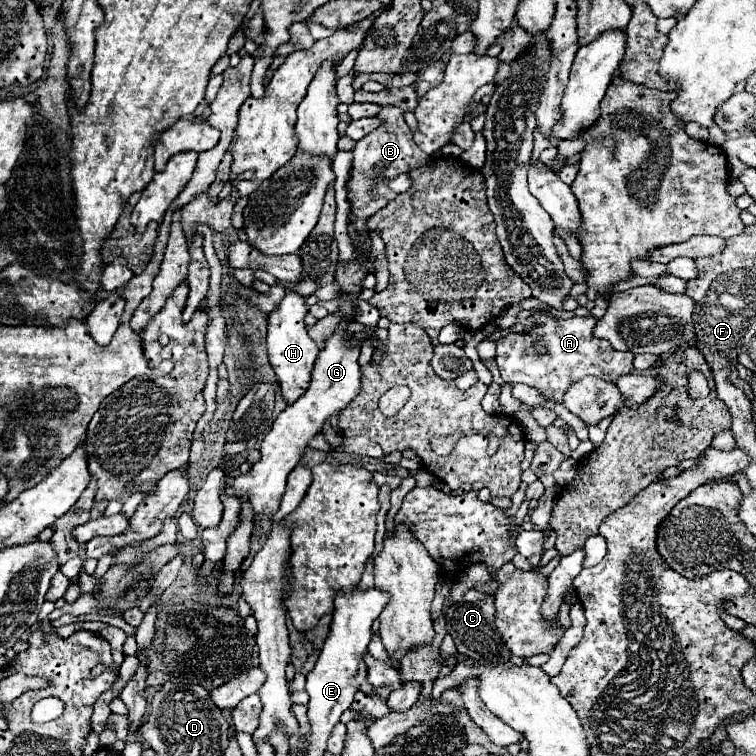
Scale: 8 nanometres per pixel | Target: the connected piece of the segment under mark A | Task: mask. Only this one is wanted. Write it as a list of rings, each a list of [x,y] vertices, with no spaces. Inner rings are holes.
[[[534,311],[534,325],[526,333],[510,333],[496,341],[496,363],[504,383],[526,383],[540,389],[546,397],[562,401],[566,387],[584,375],[598,375],[606,381],[616,381],[618,375],[632,373],[634,355],[614,351],[606,339],[592,335],[594,317],[556,319],[544,311]]]

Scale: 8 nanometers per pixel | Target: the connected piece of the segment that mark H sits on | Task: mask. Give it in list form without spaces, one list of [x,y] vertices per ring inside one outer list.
[[[286,287],[284,299],[268,315],[268,359],[278,377],[286,403],[292,403],[294,399],[298,399],[298,395],[302,395],[302,391],[306,391],[306,383],[310,383],[310,367],[314,365],[314,359],[320,351],[316,341],[308,335],[308,327],[304,323],[306,313],[306,299],[294,289]]]

